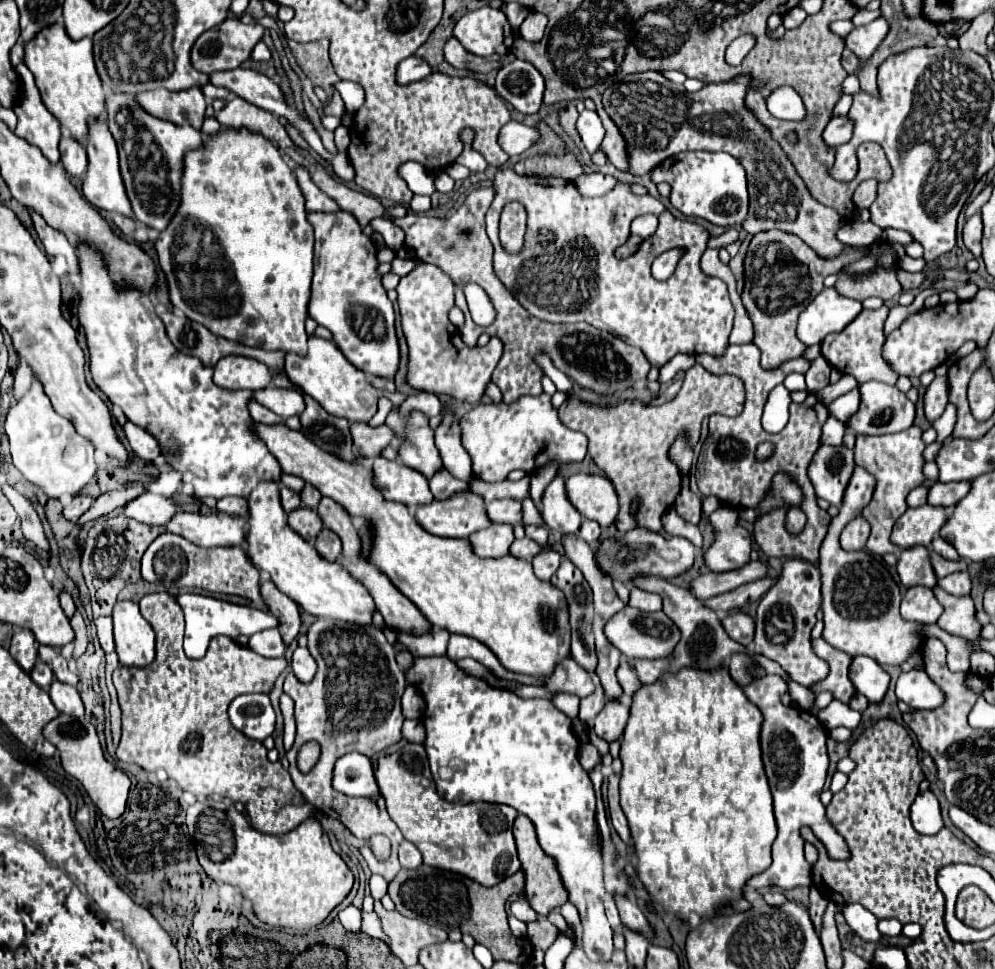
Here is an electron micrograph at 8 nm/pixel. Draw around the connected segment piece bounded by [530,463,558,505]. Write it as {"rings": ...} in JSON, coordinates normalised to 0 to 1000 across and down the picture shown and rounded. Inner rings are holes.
{"rings":[[[553,478],[553,482],[547,482],[545,486],[533,490],[533,513],[539,517],[539,521],[543,521],[545,509],[551,503],[551,498],[559,492],[559,488],[561,488],[561,480]]]}

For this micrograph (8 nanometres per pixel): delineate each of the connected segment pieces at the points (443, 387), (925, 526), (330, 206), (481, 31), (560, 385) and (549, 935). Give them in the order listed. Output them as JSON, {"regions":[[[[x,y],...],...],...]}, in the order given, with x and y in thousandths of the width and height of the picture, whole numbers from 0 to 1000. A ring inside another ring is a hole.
{"regions":[[[[422,271],[412,284],[402,288],[398,300],[404,342],[410,354],[408,395],[418,404],[452,408],[460,414],[480,416],[486,410],[492,387],[505,368],[505,352],[494,348],[486,358],[470,358],[462,350],[460,340],[450,329],[450,321],[456,317],[456,292],[436,273]]],[[[925,521],[919,525],[913,525],[898,542],[896,558],[905,562],[907,567],[919,564],[919,562],[935,562],[941,548],[947,546],[951,540],[951,525],[939,523],[939,521]]],[[[297,172],[297,183],[302,189],[302,195],[308,205],[308,218],[340,218],[340,212],[328,203],[312,185],[312,179],[306,172]]],[[[494,7],[468,13],[458,24],[456,36],[472,55],[482,59],[492,59],[496,55],[507,57],[515,51],[517,44],[509,15]]],[[[549,364],[541,366],[541,375],[543,375],[543,379],[547,379],[549,387],[555,391],[555,395],[559,397],[559,401],[565,404],[565,406],[569,406],[569,410],[573,410],[573,408],[575,408],[575,393],[573,393],[569,387],[565,387],[565,383],[561,383],[561,381],[555,377],[555,373],[549,368]]],[[[543,946],[541,950],[531,955],[531,969],[539,979],[549,981],[559,967],[561,967],[561,959],[549,946]]]]}

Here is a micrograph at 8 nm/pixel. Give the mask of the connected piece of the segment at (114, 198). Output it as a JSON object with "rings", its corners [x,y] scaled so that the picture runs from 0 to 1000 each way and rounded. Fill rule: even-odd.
{"rings":[[[90,127],[90,141],[88,141],[88,176],[84,183],[84,203],[88,205],[90,212],[94,212],[101,218],[111,218],[111,220],[121,220],[125,224],[135,224],[133,222],[133,214],[131,214],[131,205],[127,201],[125,195],[125,187],[119,174],[119,154],[117,154],[117,146],[113,141],[113,137],[109,135],[107,127]]]}

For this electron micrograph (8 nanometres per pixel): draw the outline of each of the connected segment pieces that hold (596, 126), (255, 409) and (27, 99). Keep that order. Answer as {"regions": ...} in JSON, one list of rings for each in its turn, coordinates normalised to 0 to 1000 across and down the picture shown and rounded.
{"regions":[[[[587,112],[583,117],[583,123],[581,123],[579,131],[581,131],[581,137],[583,137],[589,154],[593,158],[599,158],[601,152],[603,152],[603,148],[605,148],[605,143],[607,143],[607,137],[609,137],[607,129],[605,129],[605,125],[601,121],[601,117]]],[[[257,414],[251,416],[251,426],[253,426],[253,432],[255,432],[257,437],[265,437],[265,439],[277,439],[277,437],[283,437],[283,430],[281,430],[281,428],[273,426],[271,422],[263,420],[263,418],[257,416]]],[[[20,65],[16,69],[16,75],[20,79],[20,102],[14,108],[14,115],[18,119],[16,139],[36,150],[46,164],[60,166],[60,127],[42,106],[40,94],[34,86],[34,77],[26,69],[26,65]]]]}

